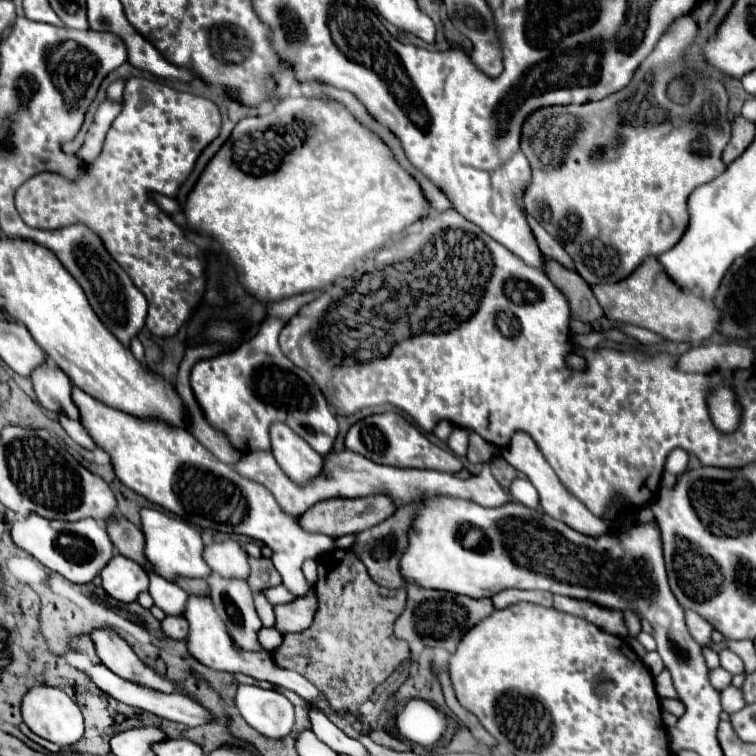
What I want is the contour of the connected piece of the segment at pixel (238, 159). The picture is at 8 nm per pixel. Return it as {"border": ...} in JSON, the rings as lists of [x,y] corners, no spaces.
{"border":[[[298,97],[298,99],[280,101],[276,105],[274,113],[266,115],[266,119],[264,117],[246,117],[246,119],[236,123],[228,141],[210,159],[210,163],[202,171],[198,183],[188,193],[184,213],[186,213],[188,225],[192,229],[204,231],[214,241],[218,241],[222,253],[228,257],[230,267],[236,271],[238,283],[246,289],[246,293],[250,293],[252,297],[256,297],[262,303],[274,303],[274,301],[282,301],[286,297],[310,293],[314,289],[324,289],[326,285],[330,285],[336,277],[344,275],[344,269],[352,267],[368,251],[380,249],[394,233],[400,233],[404,227],[408,227],[416,219],[424,217],[426,199],[422,197],[422,191],[420,191],[418,183],[396,163],[390,149],[374,133],[370,133],[364,125],[360,125],[340,103],[336,103],[336,101],[324,103],[320,99]]]}

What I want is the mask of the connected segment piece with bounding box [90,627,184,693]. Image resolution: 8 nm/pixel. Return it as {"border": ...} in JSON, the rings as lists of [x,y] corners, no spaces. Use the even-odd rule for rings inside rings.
{"border":[[[98,627],[90,633],[94,645],[96,645],[96,653],[100,657],[100,661],[112,669],[116,675],[128,679],[128,681],[136,681],[142,685],[150,685],[158,691],[166,691],[166,693],[184,693],[176,683],[156,675],[150,667],[146,667],[136,653],[130,649],[130,645],[112,629],[112,627]]]}

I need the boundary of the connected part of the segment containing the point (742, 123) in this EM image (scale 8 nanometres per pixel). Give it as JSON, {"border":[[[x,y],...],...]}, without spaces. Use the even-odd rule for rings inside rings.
{"border":[[[742,115],[736,117],[734,119],[734,133],[732,133],[732,139],[722,153],[722,161],[726,165],[732,163],[736,157],[740,157],[744,153],[744,149],[752,143],[752,139],[754,139],[754,123],[742,119]]]}

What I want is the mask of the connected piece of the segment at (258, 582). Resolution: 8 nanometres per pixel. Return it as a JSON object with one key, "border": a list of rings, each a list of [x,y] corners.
{"border":[[[248,557],[248,563],[250,563],[250,575],[246,581],[254,593],[262,591],[266,587],[276,587],[282,583],[276,567],[272,565],[272,561],[268,557],[260,557],[260,559]]]}

